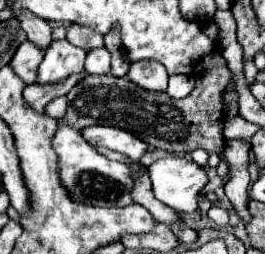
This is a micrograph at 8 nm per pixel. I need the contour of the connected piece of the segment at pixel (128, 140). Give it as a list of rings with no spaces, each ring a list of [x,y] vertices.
[[[103,125],[87,127],[83,131],[83,137],[91,145],[99,145],[99,147],[107,147],[107,149],[119,151],[119,153],[127,155],[133,161],[139,161],[149,149],[147,143],[143,143],[135,135],[131,135],[131,133],[123,131],[123,129],[117,129],[117,127],[103,127]]]

